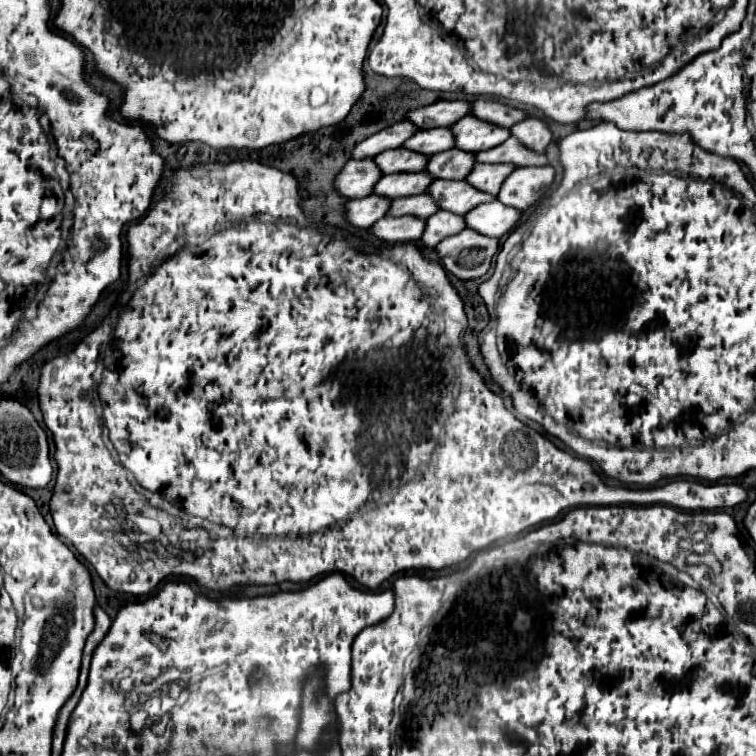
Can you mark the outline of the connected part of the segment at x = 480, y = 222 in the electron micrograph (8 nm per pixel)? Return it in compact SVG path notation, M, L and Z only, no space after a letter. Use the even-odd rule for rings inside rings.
M494 200L476 206L464 218L468 222L468 228L478 230L484 236L500 238L518 226L522 212L514 210L512 206L504 206L500 200Z

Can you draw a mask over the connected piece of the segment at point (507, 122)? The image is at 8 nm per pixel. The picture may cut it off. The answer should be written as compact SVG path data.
M476 100L472 104L472 114L486 120L486 122L494 122L498 126L510 128L516 122L522 122L522 118L528 118L528 114L520 108L512 108L508 104L496 102L496 100Z

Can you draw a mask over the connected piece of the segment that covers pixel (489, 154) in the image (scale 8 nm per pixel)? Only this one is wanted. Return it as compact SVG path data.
M508 138L504 144L476 154L478 162L510 162L516 166L546 166L546 154L534 154L518 142L518 138Z

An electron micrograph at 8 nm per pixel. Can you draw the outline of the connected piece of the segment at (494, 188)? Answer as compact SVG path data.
M478 164L466 178L474 188L488 192L488 194L498 194L502 188L502 182L512 174L516 166L506 166L506 164Z

